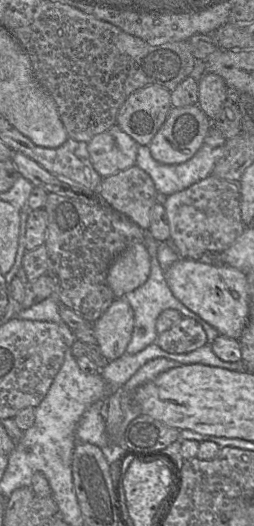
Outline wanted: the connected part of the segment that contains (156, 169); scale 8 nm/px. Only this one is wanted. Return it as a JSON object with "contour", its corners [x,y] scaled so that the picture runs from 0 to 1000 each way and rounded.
{"contour":[[[799,274],[768,295],[736,308],[654,314],[602,302],[583,278],[547,276],[531,314],[571,325],[598,338],[610,359],[630,375],[657,375],[685,367],[709,365],[827,335],[850,308],[874,298],[878,293],[882,278],[839,281]]]}

